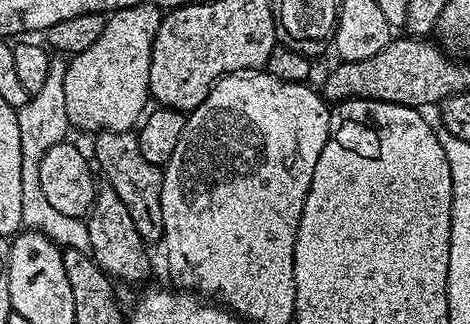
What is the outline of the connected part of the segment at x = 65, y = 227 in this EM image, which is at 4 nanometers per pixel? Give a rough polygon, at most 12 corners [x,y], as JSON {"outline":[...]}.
{"outline":[[53,60],[42,91],[16,110],[22,219],[64,249],[86,253],[90,231],[50,207],[46,151],[70,132],[67,64]]}

